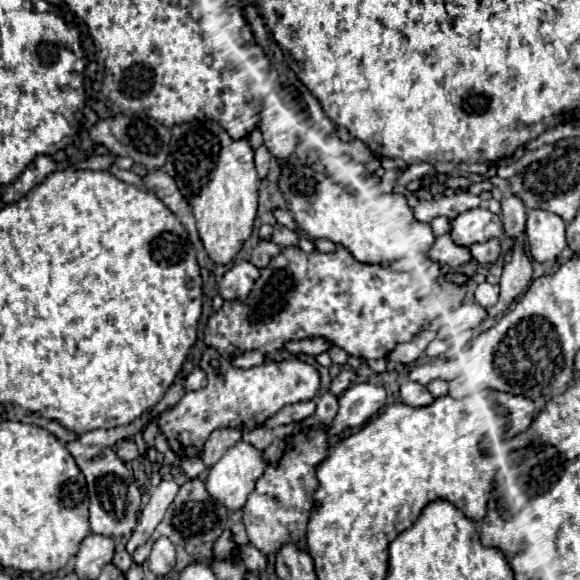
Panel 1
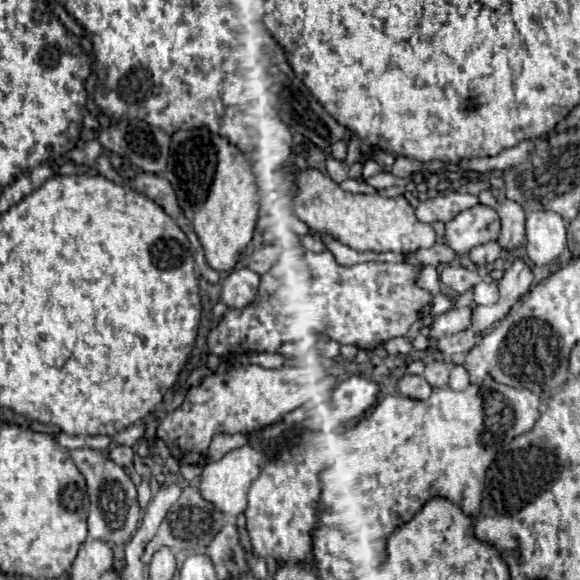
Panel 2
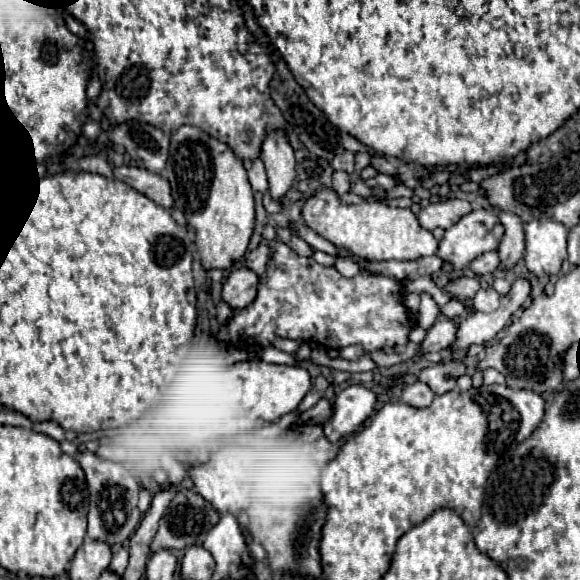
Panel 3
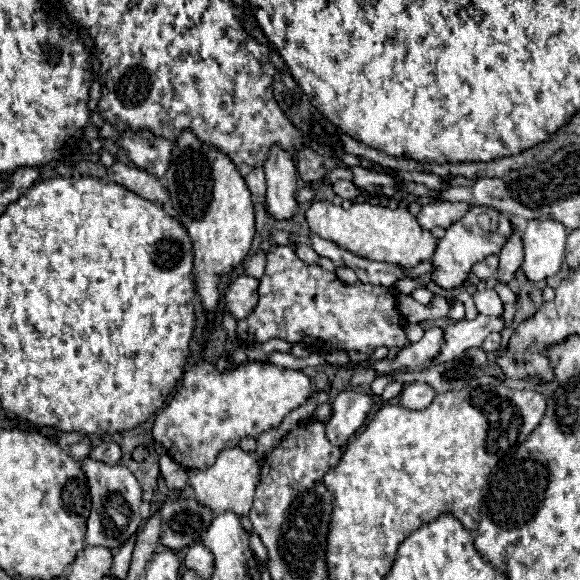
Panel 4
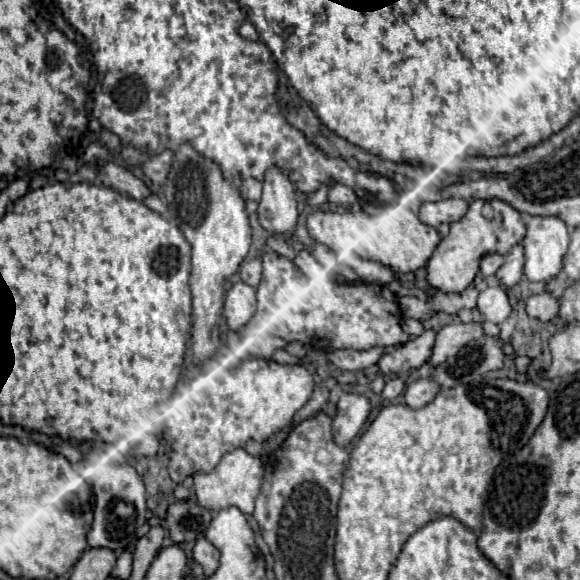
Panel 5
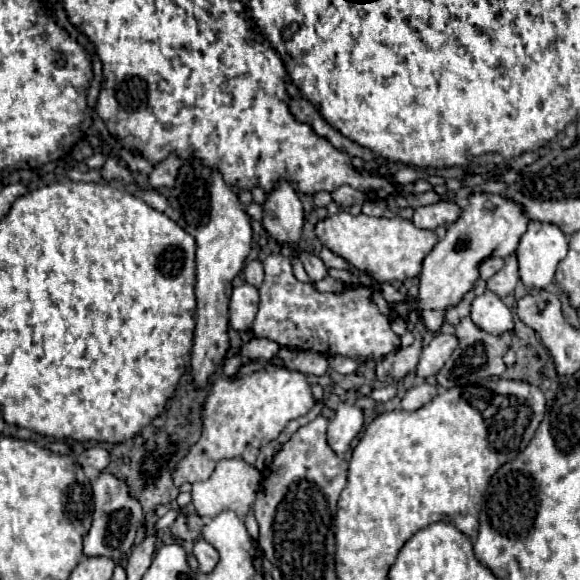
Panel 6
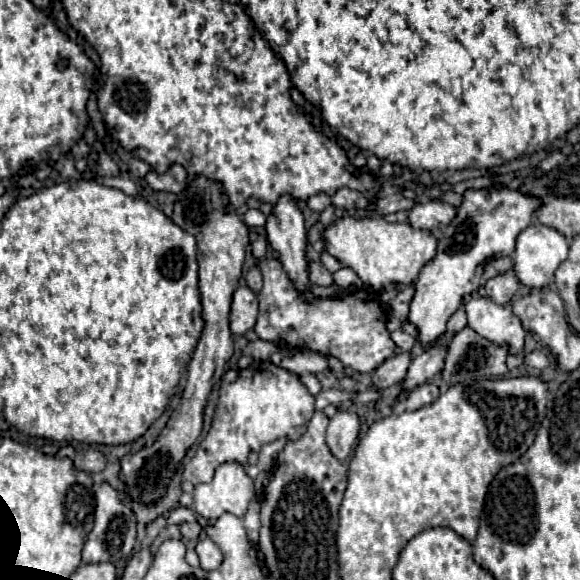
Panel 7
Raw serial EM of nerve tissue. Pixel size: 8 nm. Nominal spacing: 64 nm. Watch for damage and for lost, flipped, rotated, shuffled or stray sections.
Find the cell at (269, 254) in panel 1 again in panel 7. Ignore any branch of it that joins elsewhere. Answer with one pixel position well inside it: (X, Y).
(254, 280)

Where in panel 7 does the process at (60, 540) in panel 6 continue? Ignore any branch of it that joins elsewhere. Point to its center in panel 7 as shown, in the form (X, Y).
(21, 516)

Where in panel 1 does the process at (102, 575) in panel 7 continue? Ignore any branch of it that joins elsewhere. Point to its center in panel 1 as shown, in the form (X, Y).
(97, 552)

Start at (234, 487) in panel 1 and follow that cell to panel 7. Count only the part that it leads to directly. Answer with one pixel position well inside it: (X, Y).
(232, 490)

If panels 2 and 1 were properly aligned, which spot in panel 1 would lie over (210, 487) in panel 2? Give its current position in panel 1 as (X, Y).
(211, 485)

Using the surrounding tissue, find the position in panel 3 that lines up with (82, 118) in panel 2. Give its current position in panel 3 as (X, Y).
(81, 112)

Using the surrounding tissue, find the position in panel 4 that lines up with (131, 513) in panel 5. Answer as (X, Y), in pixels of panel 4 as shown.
(128, 516)

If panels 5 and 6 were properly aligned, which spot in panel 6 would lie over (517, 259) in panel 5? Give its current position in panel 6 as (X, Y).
(514, 262)

